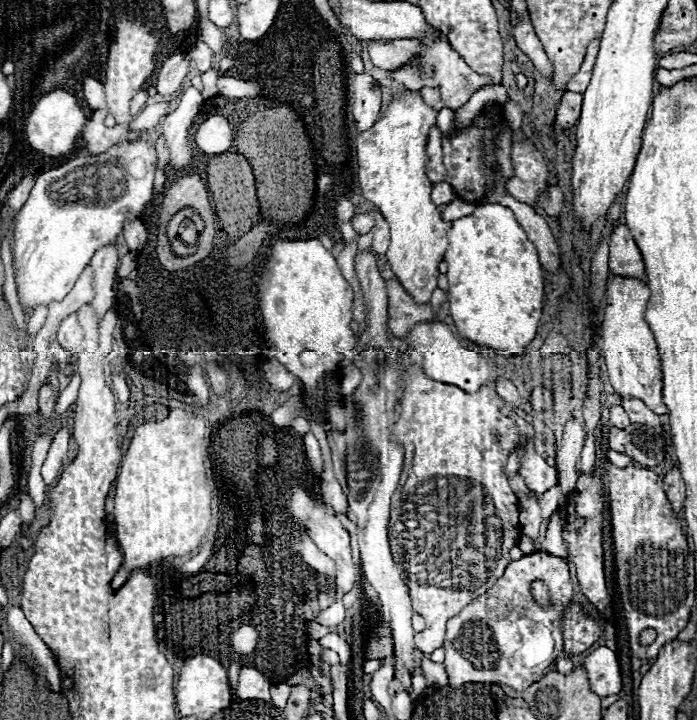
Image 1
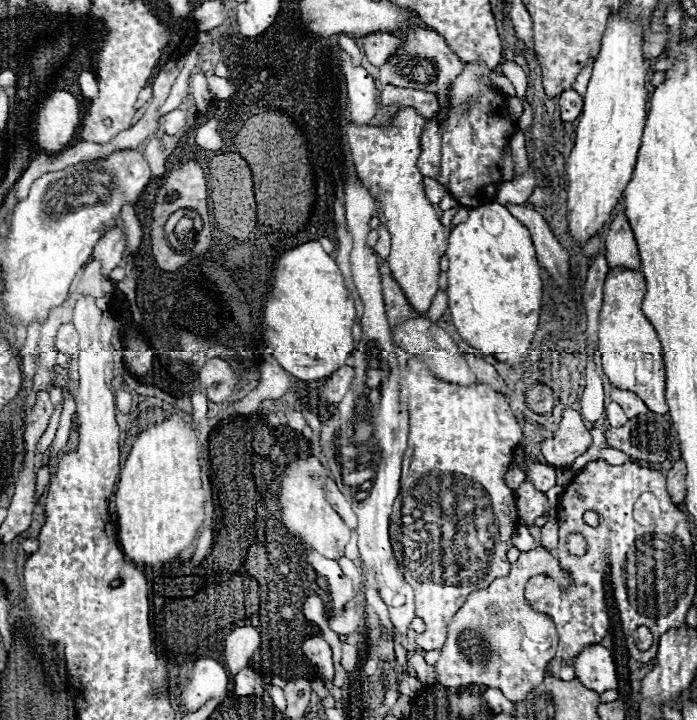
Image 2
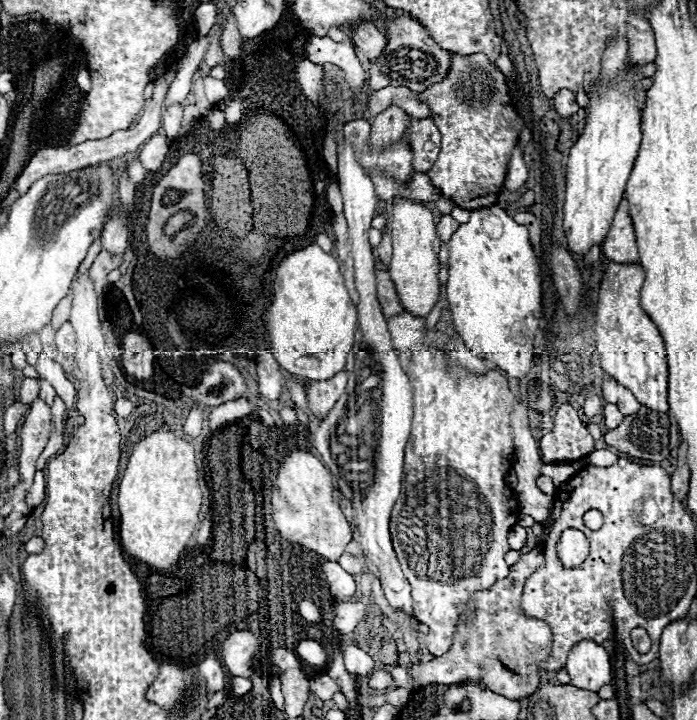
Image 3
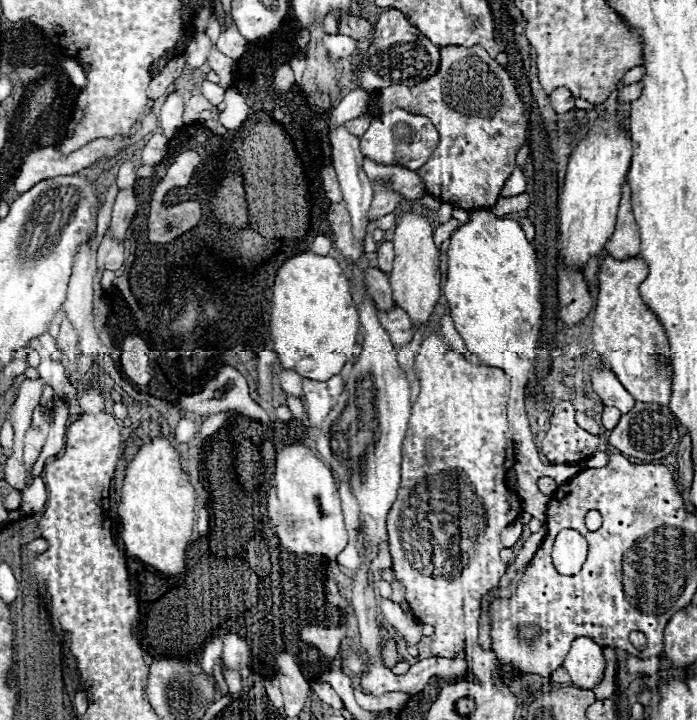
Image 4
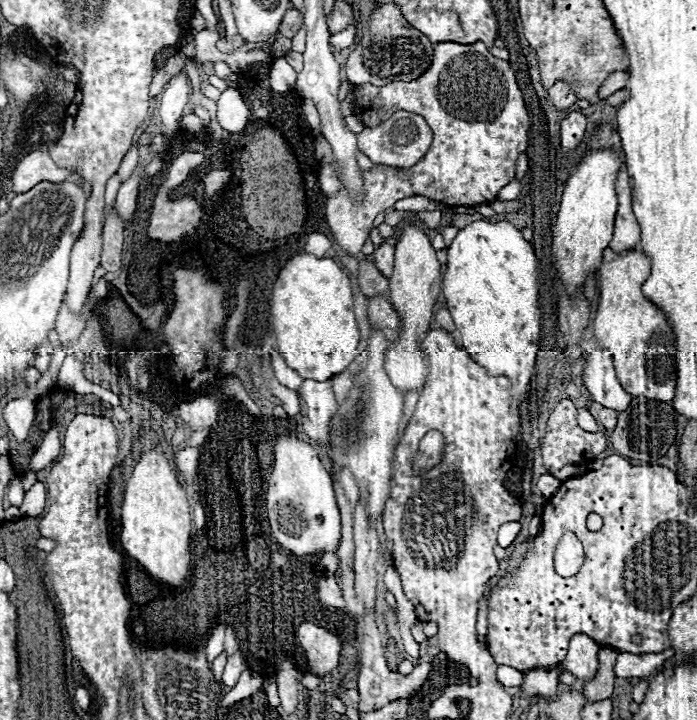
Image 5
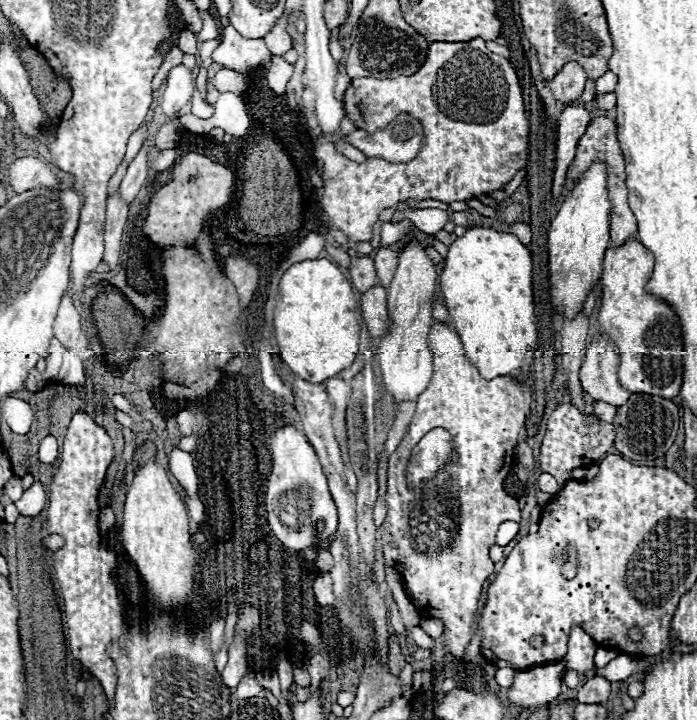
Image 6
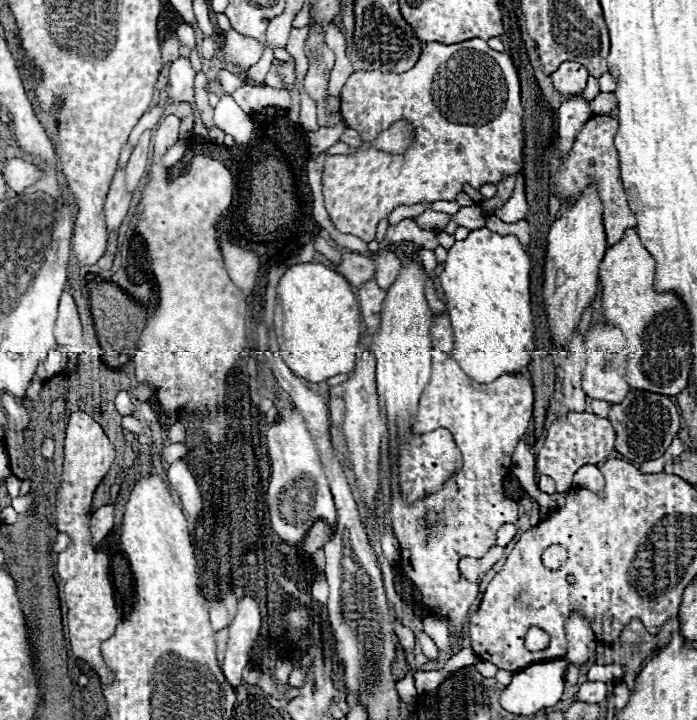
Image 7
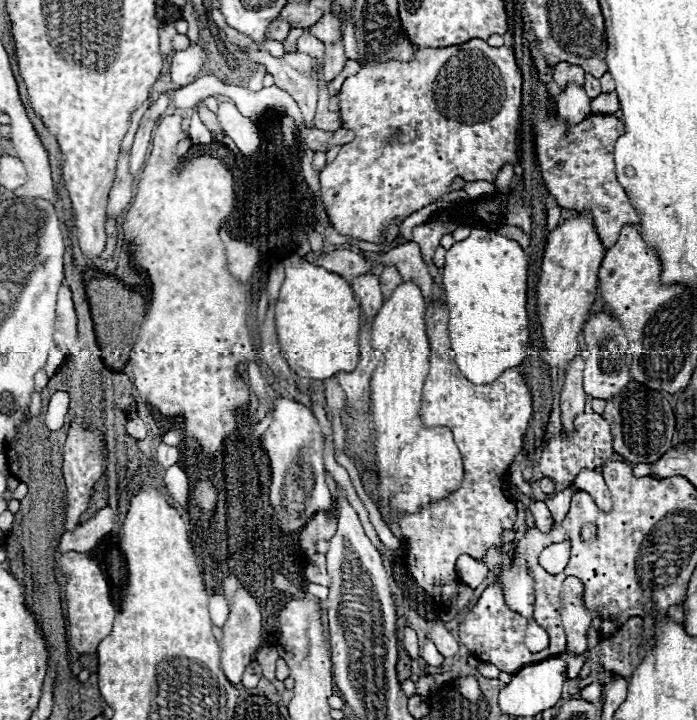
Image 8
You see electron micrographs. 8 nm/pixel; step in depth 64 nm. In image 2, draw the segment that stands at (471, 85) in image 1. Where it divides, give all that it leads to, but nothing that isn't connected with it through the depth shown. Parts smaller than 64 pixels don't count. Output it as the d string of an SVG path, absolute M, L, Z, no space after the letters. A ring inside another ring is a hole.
M414 26L406 34L400 34L400 38L404 40L404 46L400 48L400 52L390 62L380 66L378 82L380 84L392 84L392 86L398 86L398 88L440 92L442 100L446 102L452 82L462 72L462 68L460 68L460 66L464 66L462 60L446 46L444 38L440 34L436 34L434 30ZM494 74L490 79L499 86L502 92L508 96L515 96L515 88L512 83L502 74Z

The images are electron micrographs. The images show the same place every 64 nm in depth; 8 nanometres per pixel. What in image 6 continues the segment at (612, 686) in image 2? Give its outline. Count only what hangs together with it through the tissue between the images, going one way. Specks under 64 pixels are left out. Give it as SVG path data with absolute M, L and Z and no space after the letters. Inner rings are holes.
M574 628L570 632L568 654L562 658L562 664L568 670L576 670L582 676L592 676L596 650L598 650L598 644L582 628Z

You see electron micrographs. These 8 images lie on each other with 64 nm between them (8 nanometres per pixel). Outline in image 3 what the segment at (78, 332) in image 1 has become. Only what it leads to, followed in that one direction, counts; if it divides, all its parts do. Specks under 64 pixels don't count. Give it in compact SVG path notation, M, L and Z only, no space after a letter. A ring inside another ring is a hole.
M68 322L62 324L60 330L58 330L58 334L56 334L58 352L60 352L62 356L72 356L72 354L74 354L74 338L76 338L76 334L74 334L72 326L70 326Z

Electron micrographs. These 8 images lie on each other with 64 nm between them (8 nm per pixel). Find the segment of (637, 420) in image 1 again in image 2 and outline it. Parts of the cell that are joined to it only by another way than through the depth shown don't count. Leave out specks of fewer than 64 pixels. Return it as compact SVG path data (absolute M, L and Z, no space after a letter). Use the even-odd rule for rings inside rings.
M614 388L614 390L612 390L612 400L622 406L622 410L626 412L628 418L650 416L650 414L652 414L652 412L646 408L646 404L644 404L636 394L630 394L630 392L626 392L626 390Z

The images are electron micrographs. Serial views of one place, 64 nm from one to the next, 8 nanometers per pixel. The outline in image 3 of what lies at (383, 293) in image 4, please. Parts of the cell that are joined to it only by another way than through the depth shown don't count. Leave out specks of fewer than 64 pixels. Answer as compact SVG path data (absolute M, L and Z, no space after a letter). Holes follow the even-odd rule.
M378 270L376 282L378 282L378 300L382 304L382 312L386 314L386 318L392 318L396 314L404 314L406 310L396 294L396 288L394 288L394 282L390 280L390 274Z

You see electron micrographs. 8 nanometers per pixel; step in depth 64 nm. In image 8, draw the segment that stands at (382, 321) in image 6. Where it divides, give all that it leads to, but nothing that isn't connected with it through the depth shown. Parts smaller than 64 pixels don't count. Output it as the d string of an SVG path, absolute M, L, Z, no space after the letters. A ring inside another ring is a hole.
M374 274L358 276L358 278L352 280L352 288L354 288L354 294L360 298L364 318L372 320L378 314L382 302L384 302L384 296L380 292L378 276L374 276Z

